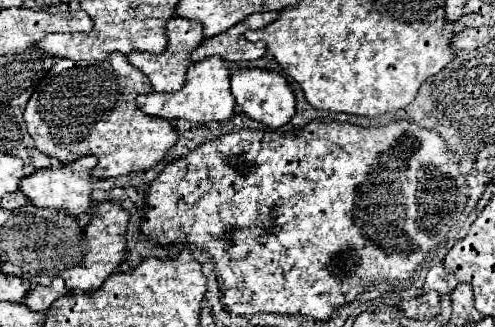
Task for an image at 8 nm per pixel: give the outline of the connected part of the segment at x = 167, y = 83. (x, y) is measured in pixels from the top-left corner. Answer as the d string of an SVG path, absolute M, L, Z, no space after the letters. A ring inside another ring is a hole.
M173 17L167 23L167 37L169 37L169 45L159 55L141 53L141 51L131 51L127 55L129 63L139 67L149 77L153 91L159 91L159 93L173 93L173 91L179 91L185 85L185 73L187 73L187 67L191 65L191 51L195 51L197 45L205 39L203 25L199 21L185 19L185 17Z

